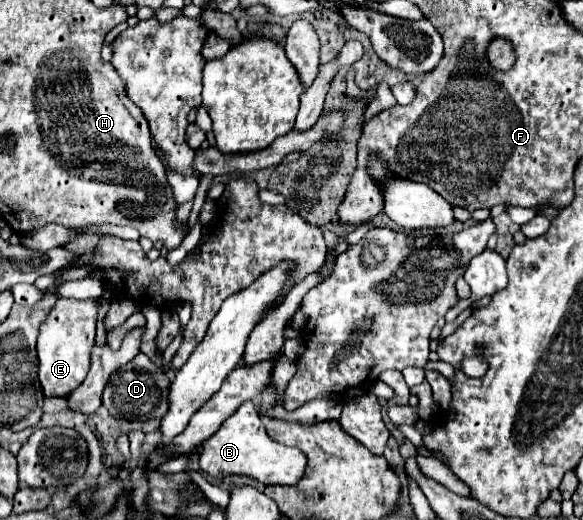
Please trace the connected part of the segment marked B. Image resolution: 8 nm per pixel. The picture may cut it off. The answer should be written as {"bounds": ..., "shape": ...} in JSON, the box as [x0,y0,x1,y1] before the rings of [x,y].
{"bounds":[200,400,306,486],"shape":[[[250,400],[242,402],[238,412],[226,418],[224,424],[218,428],[218,432],[210,436],[210,440],[206,440],[200,450],[200,472],[206,472],[218,480],[222,480],[224,476],[242,474],[266,486],[268,484],[296,484],[302,478],[304,466],[306,466],[306,456],[300,450],[288,448],[268,438],[262,418],[256,412],[254,402]]]}

